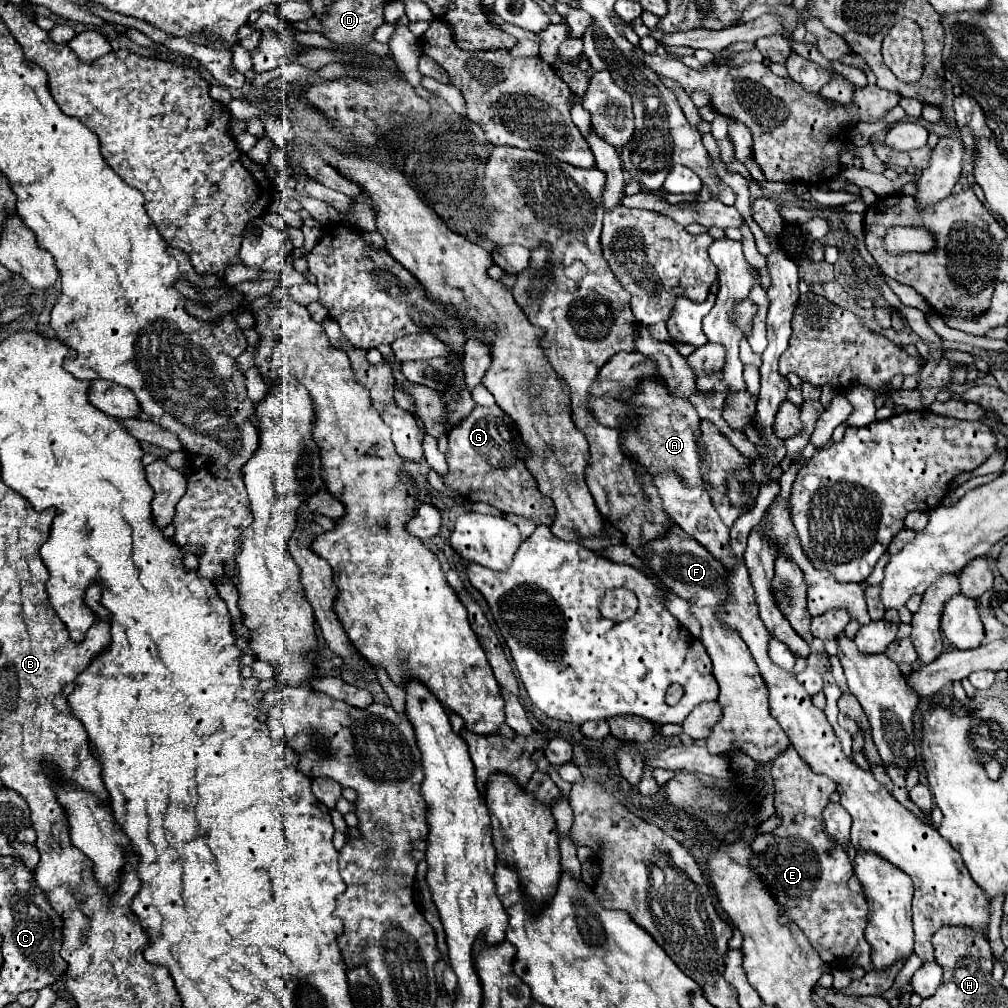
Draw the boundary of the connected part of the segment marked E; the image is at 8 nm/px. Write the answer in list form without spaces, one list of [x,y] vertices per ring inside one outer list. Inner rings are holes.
[[[793,747],[773,761],[771,775],[775,783],[775,813],[781,817],[781,823],[773,831],[773,841],[767,849],[753,857],[749,865],[781,905],[779,923],[795,923],[827,967],[863,967],[871,971],[871,945],[865,941],[867,905],[863,897],[849,891],[847,879],[853,875],[853,863],[847,853],[827,837],[823,825],[823,809],[837,785],[833,785],[829,777],[813,773]]]

